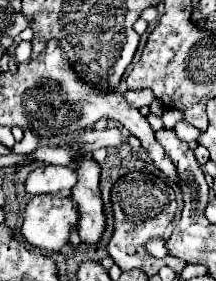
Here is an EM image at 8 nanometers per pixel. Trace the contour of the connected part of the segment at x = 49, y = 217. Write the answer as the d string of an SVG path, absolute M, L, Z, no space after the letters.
M37 195L23 211L21 237L43 251L59 251L69 243L73 225L77 225L77 211L69 197Z

